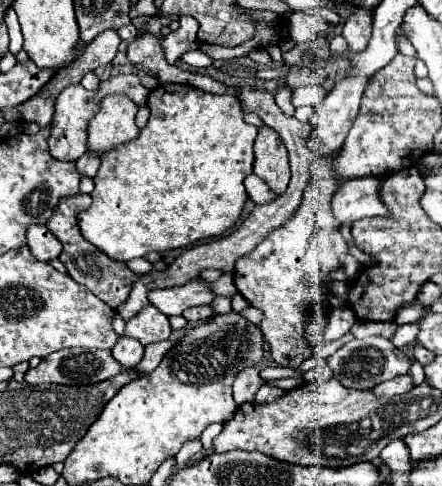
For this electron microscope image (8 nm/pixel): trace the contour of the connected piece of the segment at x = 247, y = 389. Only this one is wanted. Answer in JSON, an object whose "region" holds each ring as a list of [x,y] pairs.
{"region":[[[244,369],[234,381],[234,401],[240,407],[242,403],[252,403],[256,391],[264,385],[264,379],[258,375],[258,369]]]}

